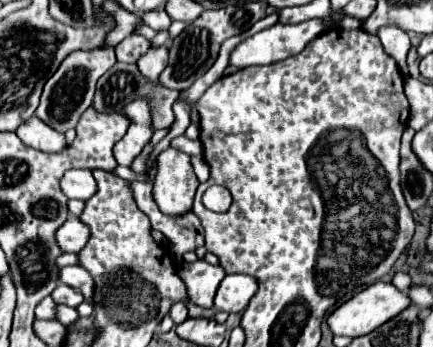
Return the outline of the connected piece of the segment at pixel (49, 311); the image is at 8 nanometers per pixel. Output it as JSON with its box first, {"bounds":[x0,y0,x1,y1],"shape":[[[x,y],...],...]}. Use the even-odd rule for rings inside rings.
{"bounds":[36,296,56,320],"shape":[[[46,296],[36,306],[36,318],[40,318],[40,320],[56,320],[56,302],[52,300],[52,296]]]}

